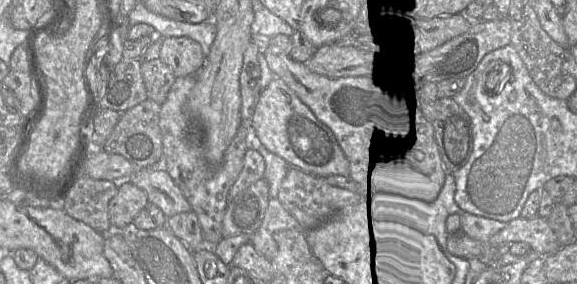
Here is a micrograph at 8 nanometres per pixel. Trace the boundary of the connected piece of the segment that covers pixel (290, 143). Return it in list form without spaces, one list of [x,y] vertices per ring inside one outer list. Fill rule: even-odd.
[[[277,76],[260,91],[251,128],[268,151],[283,158],[292,168],[303,170],[317,177],[329,175],[348,177],[350,174],[350,162],[333,132]]]

